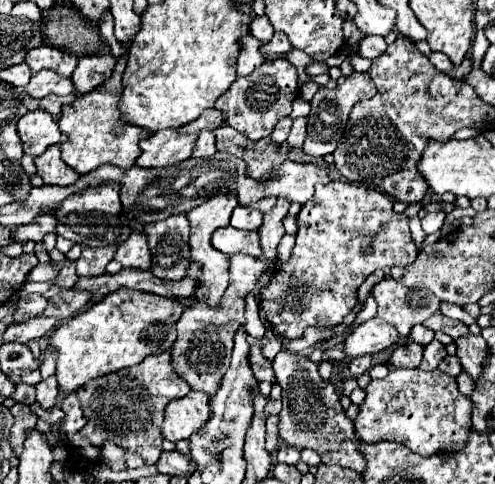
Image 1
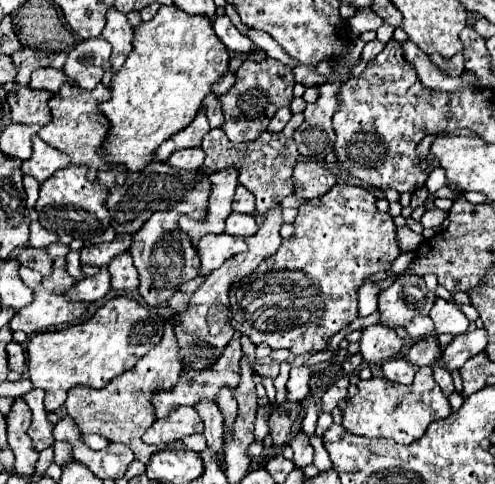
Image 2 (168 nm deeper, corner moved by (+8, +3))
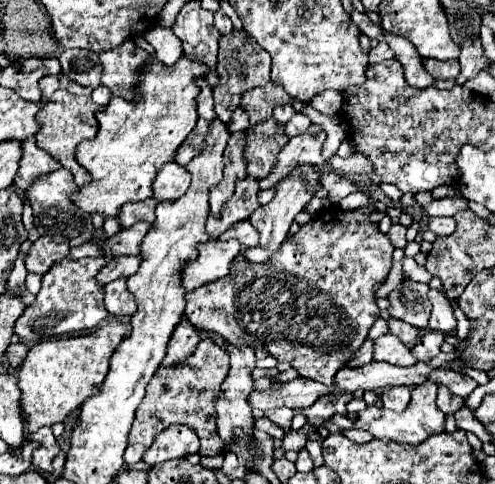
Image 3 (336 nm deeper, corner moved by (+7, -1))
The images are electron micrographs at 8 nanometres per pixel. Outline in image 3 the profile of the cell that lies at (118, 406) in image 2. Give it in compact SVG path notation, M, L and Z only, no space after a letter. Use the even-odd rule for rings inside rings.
M183 315L181 323L173 331L173 337L169 341L169 349L167 349L165 361L161 365L173 365L173 361L183 361L185 357L189 357L189 353L193 353L193 349L197 347L197 341L201 341L197 329Z

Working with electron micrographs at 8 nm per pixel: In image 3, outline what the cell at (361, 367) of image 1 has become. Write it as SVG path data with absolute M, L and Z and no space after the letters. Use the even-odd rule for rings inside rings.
M367 339L367 341L365 341L365 345L357 351L355 359L353 359L353 361L349 361L349 365L351 365L351 367L361 367L361 365L371 363L371 361L373 361L373 341L371 341L371 339Z

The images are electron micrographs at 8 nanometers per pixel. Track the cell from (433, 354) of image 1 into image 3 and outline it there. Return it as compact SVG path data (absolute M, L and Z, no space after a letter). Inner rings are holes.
M429 331L429 333L425 333L425 335L417 341L417 345L411 349L411 353L417 357L417 361L429 361L429 359L433 359L433 357L437 357L437 355L441 353L439 347L441 347L443 339L445 339L443 333L439 333L439 331Z

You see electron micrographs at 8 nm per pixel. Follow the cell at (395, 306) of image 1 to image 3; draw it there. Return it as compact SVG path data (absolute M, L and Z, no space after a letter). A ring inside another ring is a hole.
M405 279L389 293L389 313L395 319L401 319L409 325L427 325L429 323L429 287L425 283L413 283Z

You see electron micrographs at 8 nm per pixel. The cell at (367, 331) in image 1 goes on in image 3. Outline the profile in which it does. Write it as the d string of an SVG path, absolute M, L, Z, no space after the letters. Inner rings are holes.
M383 335L379 339L375 339L375 361L385 361L391 365L399 365L399 367L411 367L415 365L415 357L413 353L407 349L405 343L401 343L395 335Z

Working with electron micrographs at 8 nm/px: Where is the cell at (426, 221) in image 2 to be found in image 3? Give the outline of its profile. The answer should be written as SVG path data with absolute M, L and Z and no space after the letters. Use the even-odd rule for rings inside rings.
M431 217L429 219L429 229L437 237L447 237L455 231L455 219L453 217Z

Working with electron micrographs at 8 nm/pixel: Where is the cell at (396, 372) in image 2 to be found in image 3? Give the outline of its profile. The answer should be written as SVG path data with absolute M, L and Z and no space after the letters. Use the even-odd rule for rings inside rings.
M389 387L383 391L383 405L391 411L405 411L409 405L409 389L407 387Z

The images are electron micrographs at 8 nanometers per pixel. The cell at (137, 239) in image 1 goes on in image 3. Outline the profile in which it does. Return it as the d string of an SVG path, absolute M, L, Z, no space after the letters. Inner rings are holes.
M125 277L105 285L105 309L111 317L131 317L137 311L133 295L127 291Z

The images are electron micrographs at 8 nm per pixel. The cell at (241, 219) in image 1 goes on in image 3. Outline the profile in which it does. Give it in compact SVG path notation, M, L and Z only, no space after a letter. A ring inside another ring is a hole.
M241 221L231 225L225 233L221 233L219 239L237 239L243 247L255 247L259 243L259 233L249 221Z

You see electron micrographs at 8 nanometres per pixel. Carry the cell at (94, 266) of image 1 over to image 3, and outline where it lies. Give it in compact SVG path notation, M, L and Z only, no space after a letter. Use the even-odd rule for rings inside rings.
M139 221L139 223L135 223L133 227L121 229L117 235L109 237L107 243L103 245L105 259L109 261L109 259L119 257L119 255L139 255L139 251L141 251L141 241L143 241L143 237L147 235L147 231L149 231L151 227L153 227L151 223Z

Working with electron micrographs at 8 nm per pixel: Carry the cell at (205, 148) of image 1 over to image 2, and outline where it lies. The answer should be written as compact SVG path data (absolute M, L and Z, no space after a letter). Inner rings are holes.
M192 147L192 149L180 149L180 151L172 153L168 163L172 163L178 169L192 171L192 169L198 169L204 163L204 157L206 157L206 153L204 153L202 147Z

